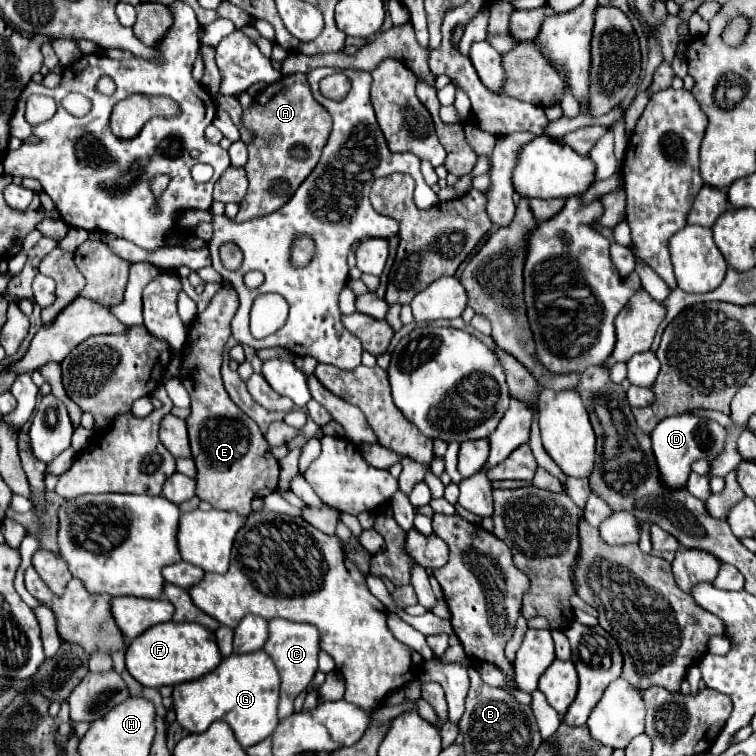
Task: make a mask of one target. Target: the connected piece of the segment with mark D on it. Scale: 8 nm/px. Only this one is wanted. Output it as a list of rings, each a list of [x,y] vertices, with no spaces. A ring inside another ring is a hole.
[[[689,412],[679,414],[679,416],[669,416],[657,424],[657,428],[651,432],[653,440],[653,456],[657,462],[659,478],[661,484],[669,490],[681,490],[685,488],[685,482],[691,474],[691,462],[705,458],[713,460],[715,458],[715,440],[717,440],[717,428],[715,422],[711,420],[701,420]]]

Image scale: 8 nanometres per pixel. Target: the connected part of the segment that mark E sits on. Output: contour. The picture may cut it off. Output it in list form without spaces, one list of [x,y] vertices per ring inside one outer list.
[[[221,286],[215,296],[211,298],[207,310],[199,314],[189,330],[187,338],[187,350],[183,354],[183,366],[181,366],[181,382],[191,394],[191,416],[187,418],[187,430],[189,430],[189,442],[191,442],[191,458],[197,466],[197,496],[205,502],[209,502],[215,510],[233,510],[241,514],[243,518],[251,514],[251,500],[263,498],[277,490],[279,480],[279,464],[271,456],[271,448],[267,440],[263,438],[259,426],[243,414],[229,398],[229,394],[223,388],[221,382],[221,352],[231,336],[229,322],[233,320],[233,314],[237,312],[237,292],[231,286]]]

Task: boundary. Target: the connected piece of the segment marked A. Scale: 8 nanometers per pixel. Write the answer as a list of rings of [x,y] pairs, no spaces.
[[[305,74],[283,76],[279,82],[265,86],[253,106],[243,114],[243,122],[255,132],[255,140],[249,144],[249,160],[245,164],[249,190],[239,204],[237,222],[265,216],[289,202],[299,184],[319,162],[321,148],[331,132],[331,116],[311,96]]]

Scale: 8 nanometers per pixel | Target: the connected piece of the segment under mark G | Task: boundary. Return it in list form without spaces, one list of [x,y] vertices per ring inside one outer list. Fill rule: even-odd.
[[[251,652],[251,654],[231,654],[229,658],[223,658],[223,662],[209,674],[193,680],[193,682],[183,682],[173,688],[173,708],[177,714],[177,722],[181,724],[183,730],[187,732],[205,732],[215,720],[227,722],[233,732],[237,742],[243,748],[249,748],[265,738],[271,736],[271,732],[277,726],[277,700],[279,700],[279,674],[273,664],[273,660],[263,652]]]

